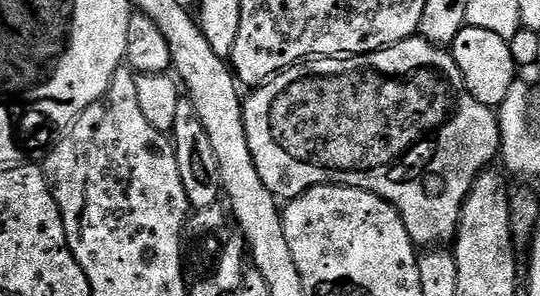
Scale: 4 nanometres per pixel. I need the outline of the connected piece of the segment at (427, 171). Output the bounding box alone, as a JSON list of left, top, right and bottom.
[242,37,502,249]

